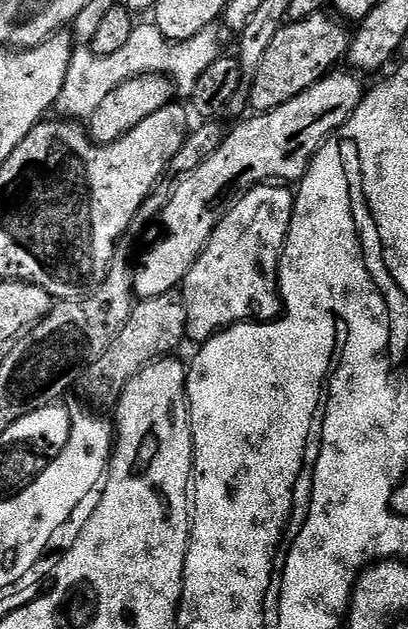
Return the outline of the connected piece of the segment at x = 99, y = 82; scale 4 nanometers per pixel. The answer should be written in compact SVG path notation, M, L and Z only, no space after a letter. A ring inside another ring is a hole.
M147 21L144 25L139 24L123 49L113 55L96 56L88 47L75 48L64 88L55 105L57 114L74 121L88 119L100 107L101 100L120 83L152 73L167 77L175 92L188 99L200 76L222 55L220 33L217 29L218 27L213 25L190 39L171 42L157 25Z

